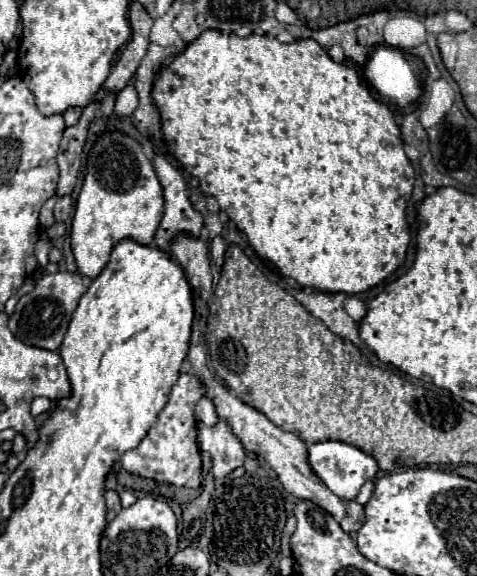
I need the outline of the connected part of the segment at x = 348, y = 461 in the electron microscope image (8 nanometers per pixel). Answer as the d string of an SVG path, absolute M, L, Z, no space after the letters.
M330 440L330 442L310 444L308 446L308 460L310 460L310 466L316 472L316 476L328 486L328 490L332 490L342 500L354 500L358 496L360 488L364 486L364 482L376 478L376 474L378 474L378 464L372 456L368 456L360 448L344 444L344 442Z

